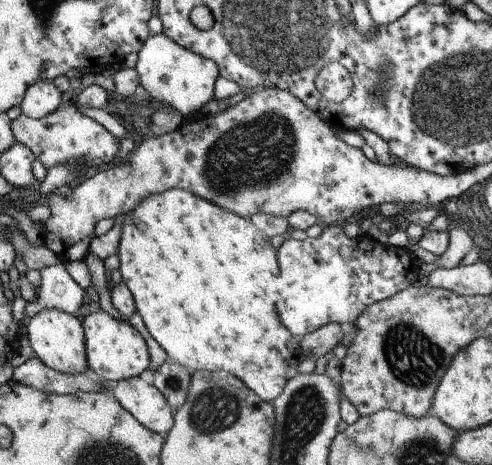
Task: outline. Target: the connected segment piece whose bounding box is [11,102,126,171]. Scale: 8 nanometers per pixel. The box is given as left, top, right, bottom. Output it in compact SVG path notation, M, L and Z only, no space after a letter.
M75 103L58 108L49 116L42 119L32 119L23 113L11 122L12 133L18 143L24 144L46 168L69 165L100 165L110 163L124 146L121 140L115 138L102 124L81 114Z

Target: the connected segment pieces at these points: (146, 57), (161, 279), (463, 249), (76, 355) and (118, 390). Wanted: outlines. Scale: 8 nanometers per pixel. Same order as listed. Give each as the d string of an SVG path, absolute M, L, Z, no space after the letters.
M163 33L151 35L137 56L135 70L142 88L154 101L168 104L184 118L198 115L200 110L215 98L214 88L219 78L216 64L180 47Z
M172 188L162 193L155 193L144 198L136 208L122 218L120 241L117 249L119 270L123 284L132 294L137 313L140 314L146 329L154 340L166 351L169 360L179 363L190 374L197 371L225 371L236 376L249 390L252 390L263 402L272 404L284 391L288 380L298 375L299 362L302 354L299 348L299 338L294 337L281 323L276 313L275 302L279 296L274 295L276 284L277 253L272 247L270 238L266 237L252 222L227 209L221 208L208 200L200 199L189 191Z
M459 227L449 232L449 246L446 252L434 264L421 264L419 275L429 276L438 267L451 270L460 265L460 261L475 247L472 234L466 227Z
M44 307L41 312L24 322L23 329L34 354L47 368L70 375L84 373L88 369L83 323L76 316Z
M133 377L114 382L112 392L125 411L148 431L160 435L172 429L174 411L152 384Z

